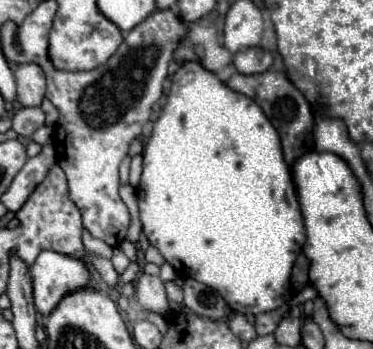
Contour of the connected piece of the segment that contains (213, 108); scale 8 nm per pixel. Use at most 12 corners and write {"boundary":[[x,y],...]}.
{"boundary":[[199,60],[143,148],[147,240],[239,314],[305,244],[261,106]]}

